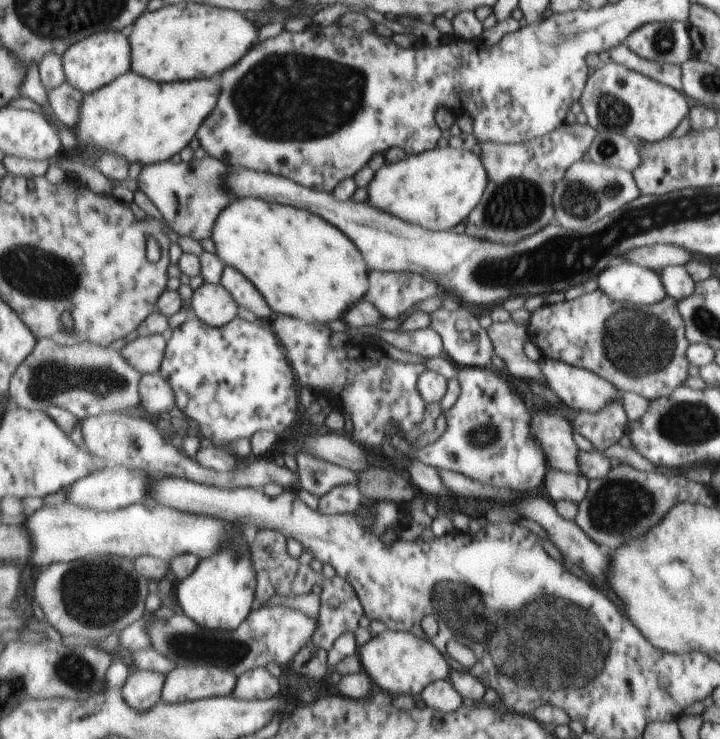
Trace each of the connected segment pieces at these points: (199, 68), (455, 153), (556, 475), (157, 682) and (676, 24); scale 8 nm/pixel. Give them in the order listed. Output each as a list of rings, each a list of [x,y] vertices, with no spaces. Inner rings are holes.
[[[191,1],[145,12],[128,30],[132,48],[132,71],[161,83],[187,82],[219,74],[227,66],[240,62],[239,58],[243,59],[247,48],[255,42],[255,28],[251,26],[251,22],[247,22],[245,15],[243,12],[221,10],[209,4]]]
[[[447,145],[445,148],[433,148],[419,155],[406,155],[405,160],[401,159],[401,162],[379,168],[367,186],[367,194],[369,200],[377,204],[377,208],[385,208],[391,216],[407,224],[414,224],[431,232],[445,231],[468,218],[470,210],[481,200],[485,182],[486,174],[479,162],[479,155],[473,154],[469,149],[463,149],[462,146],[453,148]]]
[[[548,467],[544,475],[545,492],[553,502],[569,500],[569,502],[578,504],[584,497],[587,485],[588,480],[584,476],[565,474],[551,467]]]
[[[138,670],[129,675],[125,688],[124,698],[127,704],[139,712],[151,710],[163,698],[163,691],[167,674]]]
[[[686,21],[652,22],[627,36],[627,48],[655,64],[683,64],[692,56],[692,41]]]

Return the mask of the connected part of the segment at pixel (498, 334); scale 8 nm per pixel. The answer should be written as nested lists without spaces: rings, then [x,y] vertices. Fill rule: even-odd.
[[[511,319],[503,322],[492,321],[485,332],[493,347],[493,354],[505,364],[505,370],[515,378],[524,381],[529,378],[529,360],[523,353],[523,344],[529,339],[526,326],[515,324]]]

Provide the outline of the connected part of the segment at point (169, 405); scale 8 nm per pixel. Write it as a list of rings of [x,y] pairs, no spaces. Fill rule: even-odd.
[[[160,373],[144,374],[139,384],[139,394],[143,400],[143,408],[155,417],[177,407],[175,391]]]

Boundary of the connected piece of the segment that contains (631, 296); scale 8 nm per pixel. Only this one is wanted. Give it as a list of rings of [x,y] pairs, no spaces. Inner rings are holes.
[[[629,261],[607,267],[596,275],[594,281],[599,292],[617,302],[651,306],[667,296],[654,270]]]

